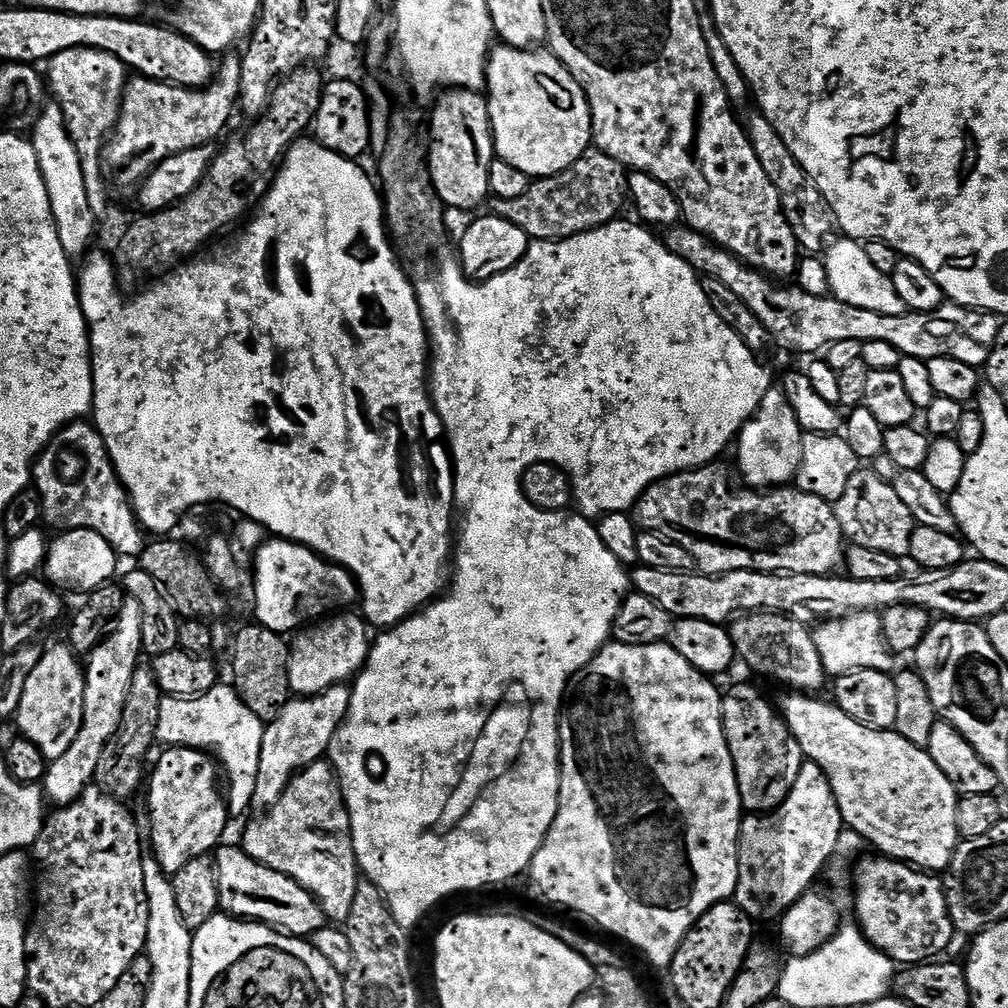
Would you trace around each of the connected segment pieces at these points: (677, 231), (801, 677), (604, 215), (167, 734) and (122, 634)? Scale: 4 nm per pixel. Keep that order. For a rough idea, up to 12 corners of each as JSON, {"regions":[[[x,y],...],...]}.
{"regions":[[[689,226],[662,242],[720,280],[788,352],[890,342],[983,367],[995,313],[945,302],[901,316],[806,294]],[[782,612],[730,624],[737,657],[789,689],[826,681],[813,629]],[[589,150],[490,212],[529,241],[617,219],[628,172]],[[218,682],[161,697],[156,739],[213,752],[236,817],[251,809],[266,724]],[[125,599],[87,653],[82,730],[42,781],[53,805],[95,781],[142,664],[145,609]]]}

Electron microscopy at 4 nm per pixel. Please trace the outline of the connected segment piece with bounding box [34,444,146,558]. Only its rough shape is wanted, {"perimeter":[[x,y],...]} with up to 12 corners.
{"perimeter":[[70,448],[84,473],[69,484],[60,456],[34,465],[43,523],[97,532],[117,557],[139,557],[146,533],[111,458]]}

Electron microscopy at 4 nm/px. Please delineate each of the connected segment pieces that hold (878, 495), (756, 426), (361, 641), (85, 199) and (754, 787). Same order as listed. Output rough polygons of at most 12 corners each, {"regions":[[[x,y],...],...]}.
{"regions":[[[856,472],[834,507],[851,543],[908,556],[918,525],[878,473]],[[774,386],[734,444],[743,483],[791,485],[805,431]],[[344,610],[291,637],[297,697],[351,681],[367,662],[369,625]],[[45,103],[30,139],[58,242],[93,247],[98,214],[59,104]],[[748,684],[723,693],[738,794],[767,814],[806,757],[784,717]]]}

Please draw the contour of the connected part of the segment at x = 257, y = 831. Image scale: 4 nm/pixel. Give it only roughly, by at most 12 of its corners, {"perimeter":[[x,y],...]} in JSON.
{"perimeter":[[327,759],[250,821],[244,853],[347,921],[362,874]]}

